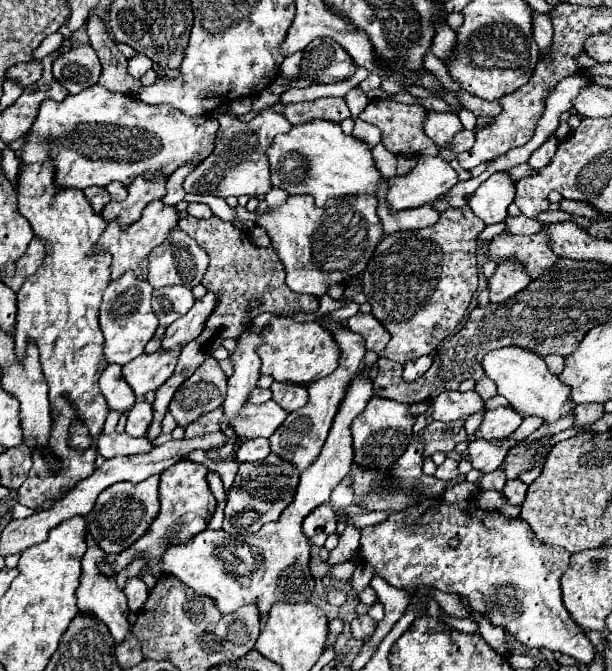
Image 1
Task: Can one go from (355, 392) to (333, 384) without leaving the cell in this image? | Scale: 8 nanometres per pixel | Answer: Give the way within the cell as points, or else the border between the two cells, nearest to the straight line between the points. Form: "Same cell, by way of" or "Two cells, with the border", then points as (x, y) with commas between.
Two cells, with the border (313, 462), (317, 460), (327, 441), (331, 424), (337, 415), (345, 388), (363, 367), (362, 361), (366, 351)

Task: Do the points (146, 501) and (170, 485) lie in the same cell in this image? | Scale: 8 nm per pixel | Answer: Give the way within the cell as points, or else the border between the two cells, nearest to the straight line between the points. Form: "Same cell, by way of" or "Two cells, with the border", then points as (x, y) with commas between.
Two cells, with the border (109, 558), (115, 557), (119, 552), (126, 550), (131, 544), (134, 544), (149, 529), (153, 520), (157, 517), (160, 510), (160, 475)

